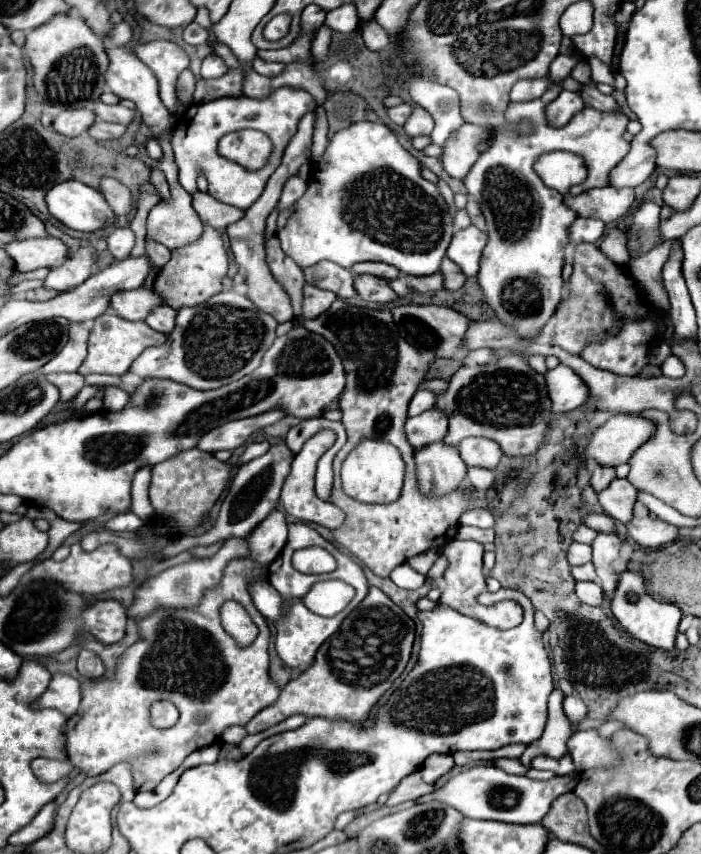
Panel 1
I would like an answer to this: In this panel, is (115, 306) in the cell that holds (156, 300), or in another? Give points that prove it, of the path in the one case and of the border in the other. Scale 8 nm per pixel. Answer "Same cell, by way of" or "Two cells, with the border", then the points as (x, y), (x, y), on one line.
Same cell, by way of (135, 304)

